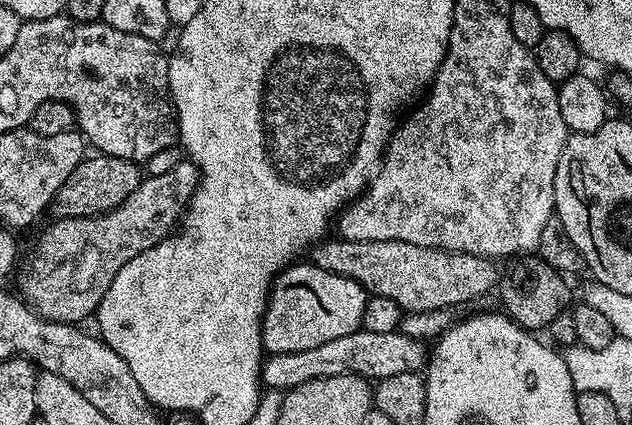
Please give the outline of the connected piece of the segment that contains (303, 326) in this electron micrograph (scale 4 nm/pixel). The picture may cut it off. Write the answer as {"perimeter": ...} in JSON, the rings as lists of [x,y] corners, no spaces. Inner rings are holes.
{"perimeter":[[[300,261],[285,268],[272,283],[268,307],[264,311],[265,352],[281,355],[287,351],[318,349],[318,345],[326,345],[326,341],[334,341],[334,337],[346,337],[346,333],[361,330],[369,298],[369,292],[358,281],[338,273],[326,273],[326,269],[318,269],[311,261]]]}

